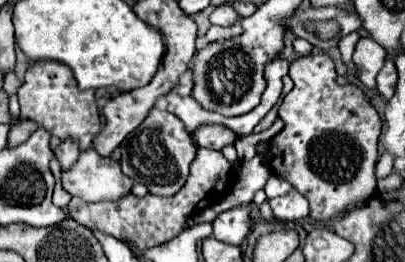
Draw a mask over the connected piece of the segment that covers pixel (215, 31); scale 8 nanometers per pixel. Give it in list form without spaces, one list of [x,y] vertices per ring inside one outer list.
[[[241,24],[229,26],[229,28],[221,28],[221,26],[211,26],[209,32],[205,34],[203,42],[215,42],[215,40],[227,40],[231,36],[237,36],[241,32]]]

